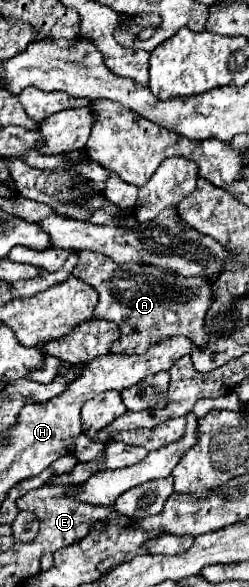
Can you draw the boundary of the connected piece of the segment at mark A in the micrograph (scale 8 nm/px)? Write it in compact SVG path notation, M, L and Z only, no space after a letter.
M80 251L80 261L72 275L94 287L98 293L98 305L92 317L112 321L120 327L120 337L112 343L108 353L140 355L148 347L174 335L188 337L200 349L208 345L204 317L208 305L212 305L212 287L200 287L210 285L208 277L180 277L170 269L156 269L152 265L120 265L94 251Z

